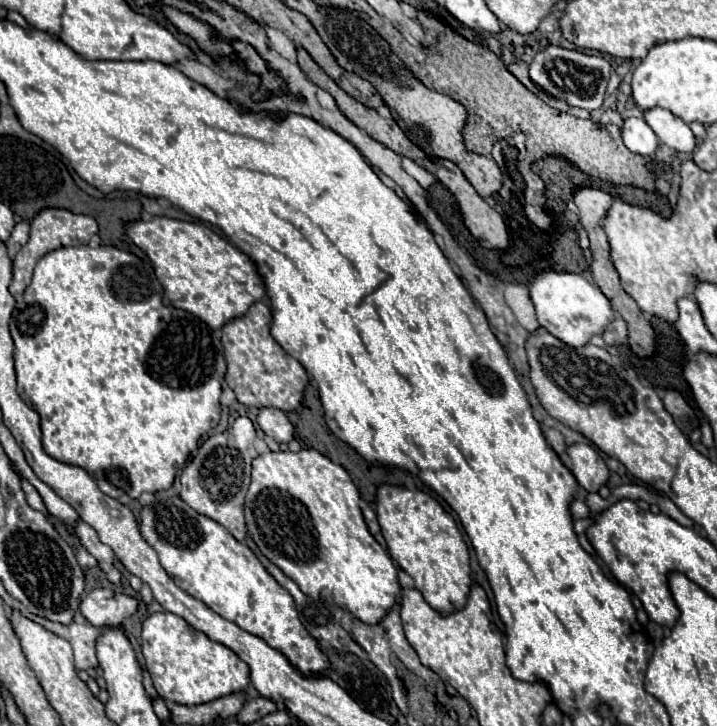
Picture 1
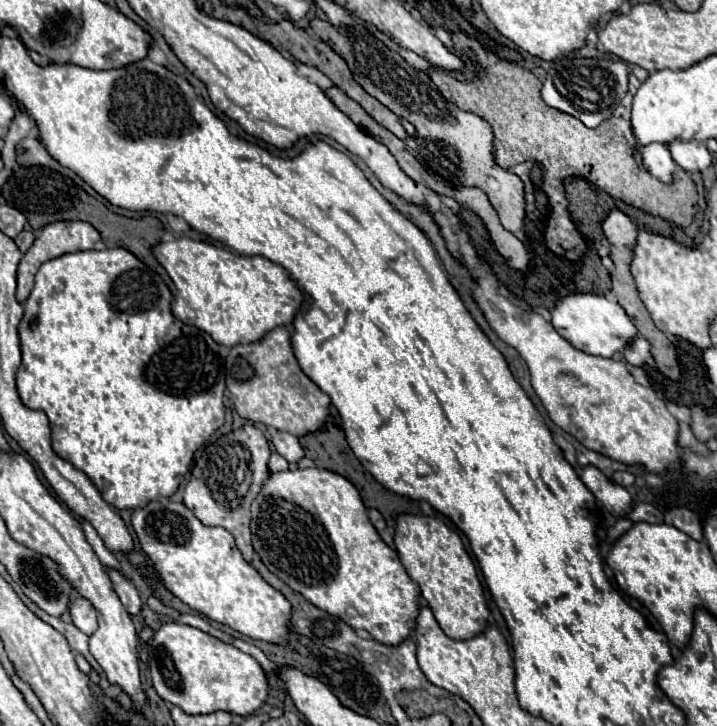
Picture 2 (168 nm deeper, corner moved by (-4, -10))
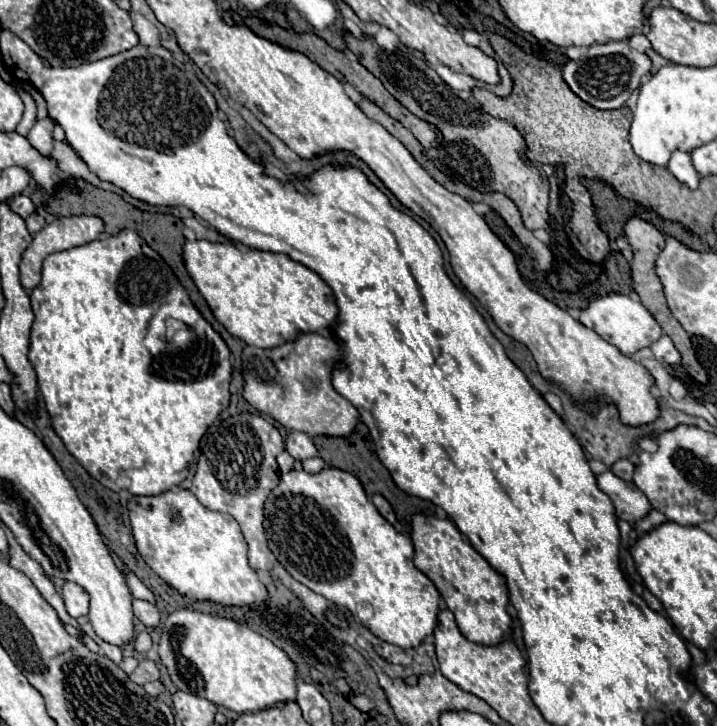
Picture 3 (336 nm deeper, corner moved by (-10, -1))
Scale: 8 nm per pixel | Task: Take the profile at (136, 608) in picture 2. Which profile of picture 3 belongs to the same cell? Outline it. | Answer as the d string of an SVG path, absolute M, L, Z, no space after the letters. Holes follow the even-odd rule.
M134 599L134 615L146 625L146 627L154 627L160 623L160 613L156 609L156 605L152 605L150 601L140 601Z

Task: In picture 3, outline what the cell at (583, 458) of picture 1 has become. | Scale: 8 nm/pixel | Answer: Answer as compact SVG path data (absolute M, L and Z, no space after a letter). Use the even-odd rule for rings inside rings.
M604 471L596 479L598 479L598 487L612 499L616 515L628 521L630 525L642 519L650 511L648 499L644 497L644 493L640 493L640 489L636 489L634 483L622 481L612 471Z

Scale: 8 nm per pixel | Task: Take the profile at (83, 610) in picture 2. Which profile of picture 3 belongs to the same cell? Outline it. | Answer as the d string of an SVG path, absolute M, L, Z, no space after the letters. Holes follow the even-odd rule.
M66 581L64 587L62 587L62 599L64 599L64 603L66 603L66 611L68 611L74 619L88 615L90 597L88 597L88 593L86 593L80 585Z

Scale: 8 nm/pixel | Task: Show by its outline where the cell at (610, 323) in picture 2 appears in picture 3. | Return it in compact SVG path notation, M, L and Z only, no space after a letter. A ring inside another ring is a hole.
M633 292L632 295L622 295L622 293L608 293L604 297L592 297L588 307L580 309L578 321L592 329L594 333L598 333L602 339L606 339L608 343L612 343L614 347L618 347L620 353L624 355L632 355L634 351L648 347L650 343L654 343L660 335L662 329L656 323L656 319L648 313L648 309L642 305L638 295Z

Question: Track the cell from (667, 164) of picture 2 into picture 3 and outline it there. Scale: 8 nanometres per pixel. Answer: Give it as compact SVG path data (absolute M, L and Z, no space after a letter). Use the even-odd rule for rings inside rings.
M684 151L672 153L672 157L670 157L670 161L668 161L668 171L670 171L680 183L684 183L686 187L690 187L690 189L696 189L696 187L698 187L698 171L694 169L694 165L692 165L688 153L684 153Z

